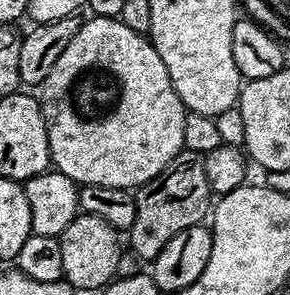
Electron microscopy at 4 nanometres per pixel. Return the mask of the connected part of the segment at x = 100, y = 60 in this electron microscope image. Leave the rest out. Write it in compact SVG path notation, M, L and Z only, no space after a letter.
M88 17L81 22L78 33L74 33L74 37L70 37L70 45L66 45L62 57L58 57L54 69L50 69L50 77L46 77L38 98L44 109L44 124L48 130L48 153L51 162L54 164L55 170L66 173L66 177L70 177L78 185L89 183L90 185L139 189L158 173L162 173L162 169L166 169L166 165L170 165L170 161L176 154L184 150L182 125L186 108L170 81L170 73L166 73L166 65L162 65L162 57L158 57L151 38L134 33L134 29L126 29L126 25L118 17L114 19Z

